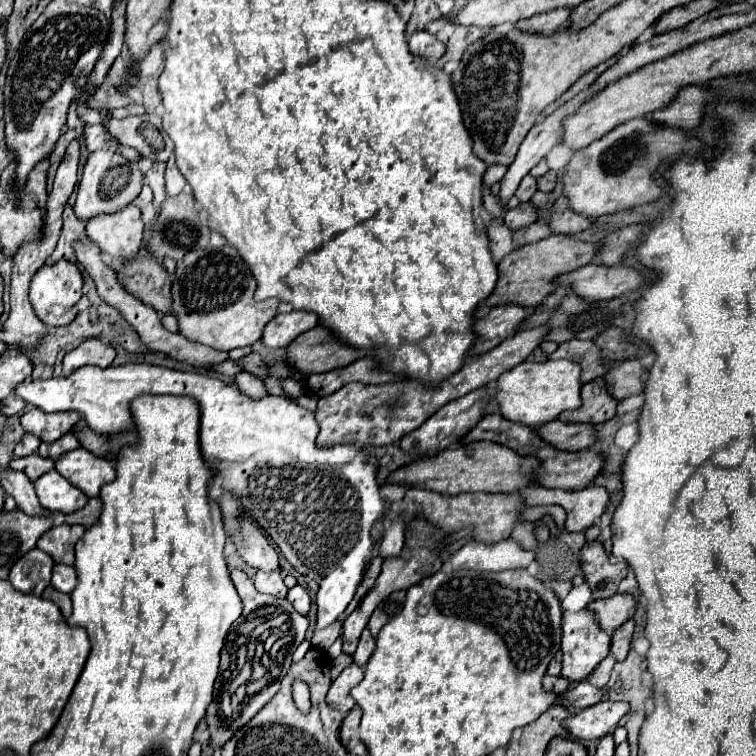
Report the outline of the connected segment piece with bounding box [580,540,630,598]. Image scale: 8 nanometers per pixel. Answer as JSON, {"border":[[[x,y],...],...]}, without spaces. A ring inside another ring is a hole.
{"border":[[[586,542],[580,552],[580,564],[582,572],[586,576],[586,582],[592,588],[594,598],[608,598],[618,592],[620,580],[630,570],[626,562],[612,564],[602,542]]]}

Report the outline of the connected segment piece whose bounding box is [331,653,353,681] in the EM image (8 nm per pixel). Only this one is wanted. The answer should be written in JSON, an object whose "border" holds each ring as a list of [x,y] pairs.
{"border":[[[342,653],[334,661],[331,668],[331,680],[334,681],[353,662],[352,656]]]}

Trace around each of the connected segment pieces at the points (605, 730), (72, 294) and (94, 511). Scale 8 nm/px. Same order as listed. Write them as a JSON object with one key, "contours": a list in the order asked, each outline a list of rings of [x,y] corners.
{"contours":[[[[604,700],[602,704],[594,704],[590,708],[580,710],[572,718],[568,718],[564,726],[576,738],[600,740],[618,726],[618,722],[628,714],[628,710],[630,710],[628,702]]],[[[60,260],[50,266],[42,266],[30,284],[30,302],[36,316],[46,326],[54,326],[54,328],[66,326],[76,318],[74,304],[80,300],[80,296],[82,296],[82,272],[78,270],[76,264],[66,260]]],[[[90,498],[84,508],[66,516],[66,524],[82,524],[84,528],[90,528],[98,522],[100,512],[102,512],[102,500],[100,498]]]]}

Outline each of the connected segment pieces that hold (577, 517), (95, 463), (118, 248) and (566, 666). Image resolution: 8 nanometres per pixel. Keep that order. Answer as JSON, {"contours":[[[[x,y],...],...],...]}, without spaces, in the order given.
{"contours":[[[[588,486],[584,490],[572,492],[572,490],[552,490],[552,488],[526,488],[520,492],[528,506],[536,504],[560,504],[568,518],[566,518],[566,530],[568,532],[582,532],[590,528],[594,522],[600,520],[600,516],[606,512],[606,506],[610,504],[610,494],[602,486]]],[[[86,448],[66,452],[56,460],[56,470],[88,498],[98,496],[100,488],[116,478],[114,466],[100,456],[94,456]]],[[[128,204],[116,214],[88,220],[86,234],[112,258],[134,258],[144,246],[144,222],[140,216],[140,208],[136,204]]],[[[582,608],[576,614],[570,614],[568,610],[564,610],[562,614],[562,652],[564,652],[562,676],[566,676],[572,682],[586,678],[608,656],[608,650],[610,650],[610,634],[600,628],[598,618],[592,610]]]]}

